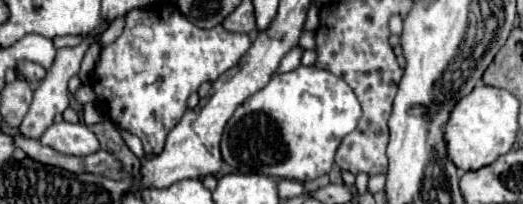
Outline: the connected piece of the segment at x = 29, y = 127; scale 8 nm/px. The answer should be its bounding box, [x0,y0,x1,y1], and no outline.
[20,36,100,138]

